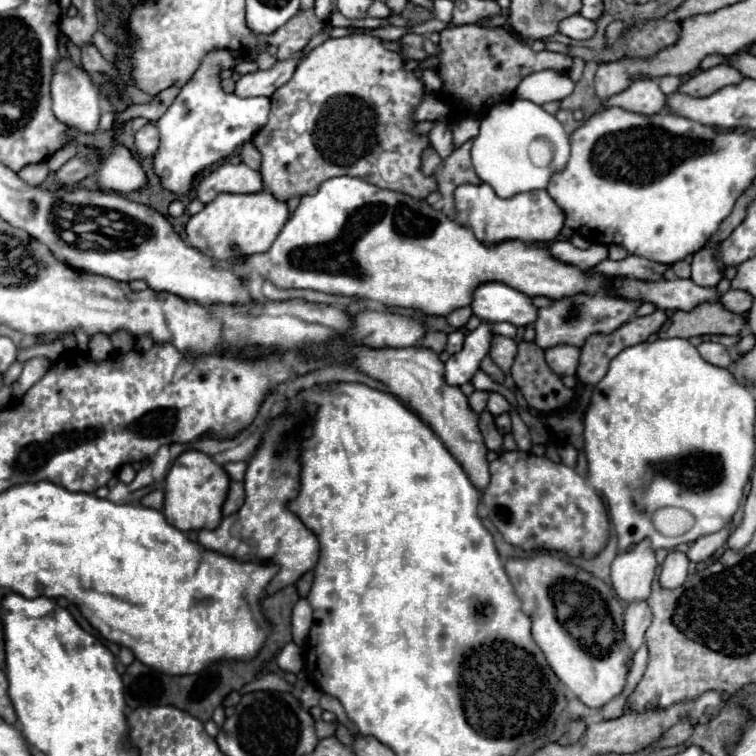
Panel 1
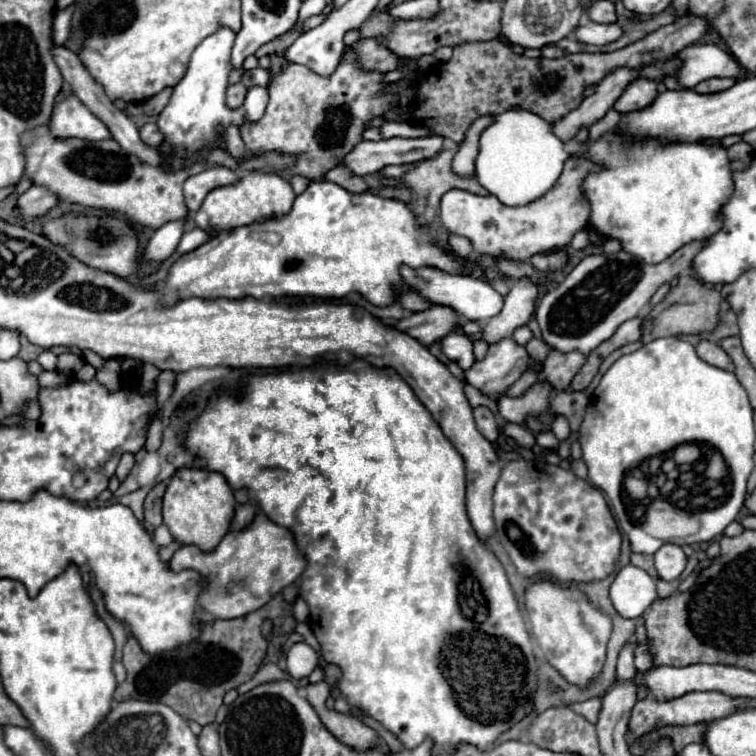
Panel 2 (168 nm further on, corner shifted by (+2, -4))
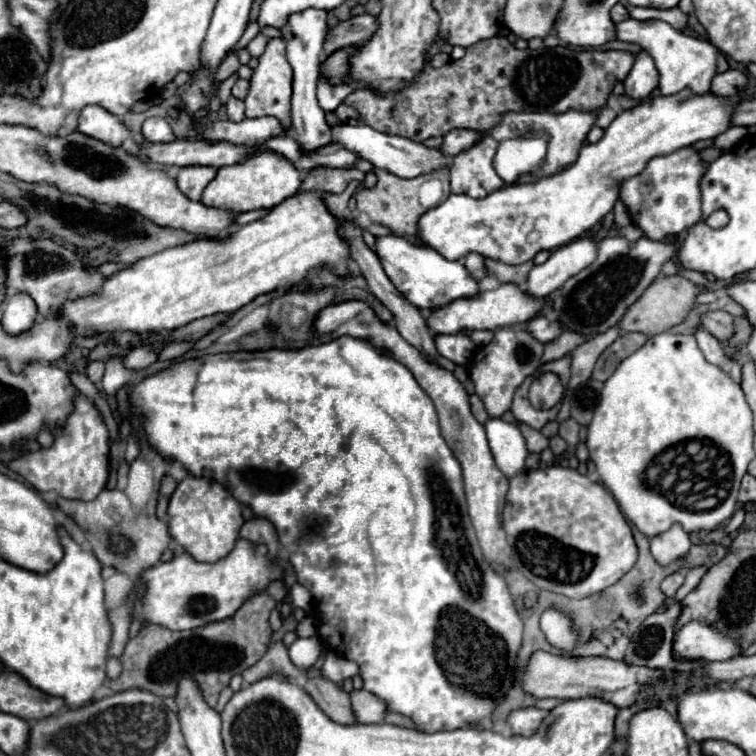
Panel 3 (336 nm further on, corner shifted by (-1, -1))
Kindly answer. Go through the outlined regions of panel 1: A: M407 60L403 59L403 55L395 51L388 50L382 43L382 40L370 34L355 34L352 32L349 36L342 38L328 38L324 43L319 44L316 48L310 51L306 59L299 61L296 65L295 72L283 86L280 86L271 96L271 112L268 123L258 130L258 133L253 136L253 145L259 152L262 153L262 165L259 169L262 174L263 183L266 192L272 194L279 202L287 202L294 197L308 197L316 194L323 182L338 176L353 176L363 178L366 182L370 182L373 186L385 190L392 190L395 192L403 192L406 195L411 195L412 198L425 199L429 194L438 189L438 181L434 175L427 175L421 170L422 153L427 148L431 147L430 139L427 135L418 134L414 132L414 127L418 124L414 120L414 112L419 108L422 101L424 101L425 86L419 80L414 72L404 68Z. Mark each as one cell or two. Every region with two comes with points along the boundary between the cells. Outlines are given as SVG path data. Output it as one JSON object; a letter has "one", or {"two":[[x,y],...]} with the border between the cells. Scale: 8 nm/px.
{"A":"one"}

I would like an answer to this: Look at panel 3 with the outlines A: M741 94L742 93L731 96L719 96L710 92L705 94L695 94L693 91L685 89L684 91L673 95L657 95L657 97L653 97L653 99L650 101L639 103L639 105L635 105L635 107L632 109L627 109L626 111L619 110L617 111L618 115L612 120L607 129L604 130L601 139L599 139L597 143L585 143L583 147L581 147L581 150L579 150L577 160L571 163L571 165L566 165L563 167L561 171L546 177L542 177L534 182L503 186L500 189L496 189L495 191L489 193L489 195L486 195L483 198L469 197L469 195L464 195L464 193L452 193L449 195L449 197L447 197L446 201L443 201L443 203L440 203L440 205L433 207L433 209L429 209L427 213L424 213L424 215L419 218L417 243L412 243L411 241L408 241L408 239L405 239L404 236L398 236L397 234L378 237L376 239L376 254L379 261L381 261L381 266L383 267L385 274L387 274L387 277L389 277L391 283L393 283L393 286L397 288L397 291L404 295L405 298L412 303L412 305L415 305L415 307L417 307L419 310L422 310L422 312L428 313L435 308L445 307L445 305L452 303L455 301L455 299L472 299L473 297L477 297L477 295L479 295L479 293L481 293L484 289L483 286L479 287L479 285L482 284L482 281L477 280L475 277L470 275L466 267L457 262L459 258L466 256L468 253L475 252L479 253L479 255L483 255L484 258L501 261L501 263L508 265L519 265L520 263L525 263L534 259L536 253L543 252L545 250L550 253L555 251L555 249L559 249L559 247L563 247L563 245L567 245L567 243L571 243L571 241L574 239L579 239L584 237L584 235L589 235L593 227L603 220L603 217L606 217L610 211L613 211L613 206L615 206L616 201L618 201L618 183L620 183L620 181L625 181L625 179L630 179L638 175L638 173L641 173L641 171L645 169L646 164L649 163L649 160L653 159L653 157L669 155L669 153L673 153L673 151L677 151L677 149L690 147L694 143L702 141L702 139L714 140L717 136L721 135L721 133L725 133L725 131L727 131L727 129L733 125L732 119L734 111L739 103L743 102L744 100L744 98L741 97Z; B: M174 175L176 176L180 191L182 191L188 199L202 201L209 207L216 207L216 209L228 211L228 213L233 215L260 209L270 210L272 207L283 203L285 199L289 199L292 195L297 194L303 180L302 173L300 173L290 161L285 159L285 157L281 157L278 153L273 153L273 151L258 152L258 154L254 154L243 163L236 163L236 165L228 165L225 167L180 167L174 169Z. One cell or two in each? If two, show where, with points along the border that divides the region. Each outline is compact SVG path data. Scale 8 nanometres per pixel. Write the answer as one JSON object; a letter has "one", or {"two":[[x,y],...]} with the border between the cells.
{"A":{"two":[[417,243],[431,246],[446,258],[456,261]]},"B":{"two":[[218,167],[216,175],[202,190],[200,200]]}}

